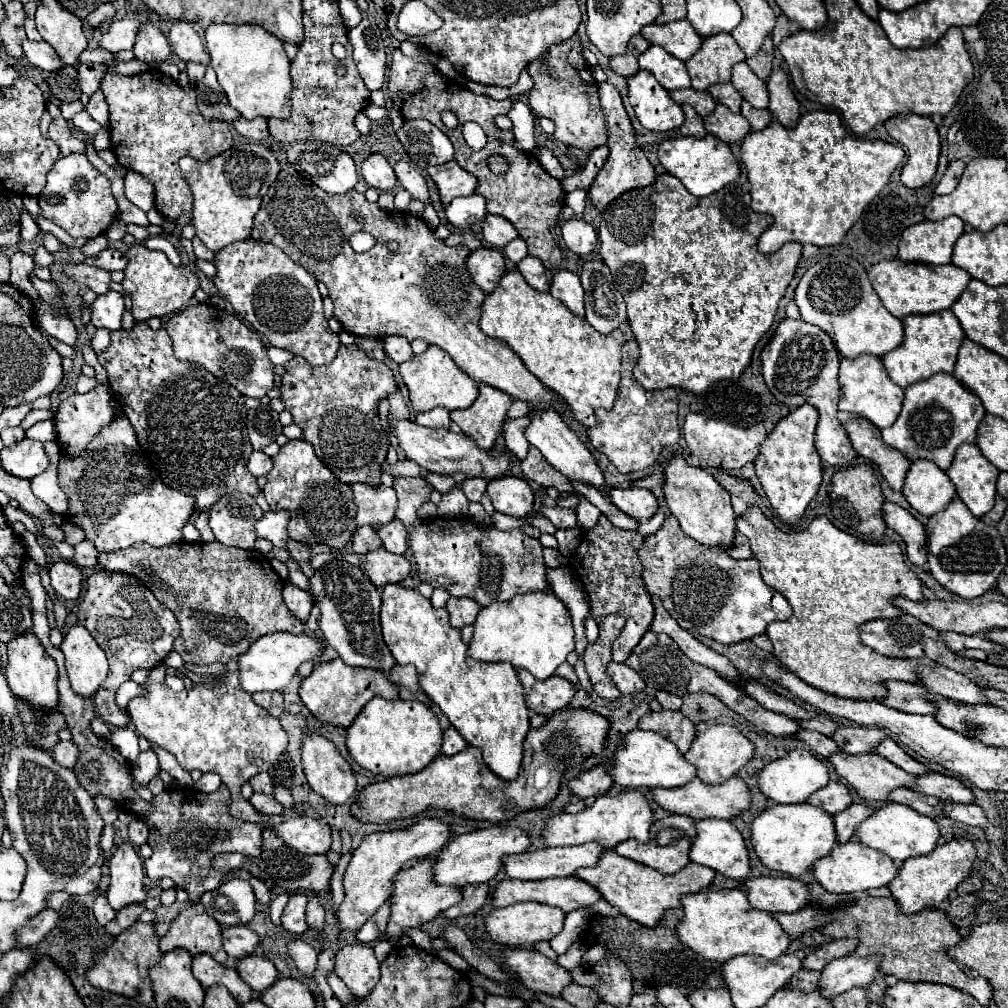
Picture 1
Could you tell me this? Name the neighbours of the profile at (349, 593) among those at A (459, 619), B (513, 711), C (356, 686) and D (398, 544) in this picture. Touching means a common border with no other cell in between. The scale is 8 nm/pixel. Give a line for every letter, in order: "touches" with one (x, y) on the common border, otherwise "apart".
A: apart
B: touches (381, 630)
C: touches (363, 667)
D: apart

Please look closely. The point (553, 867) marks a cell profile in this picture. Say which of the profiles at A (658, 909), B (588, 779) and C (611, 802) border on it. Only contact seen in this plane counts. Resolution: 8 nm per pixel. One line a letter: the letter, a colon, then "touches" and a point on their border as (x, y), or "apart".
A: touches (591, 866)
B: apart
C: touches (579, 844)

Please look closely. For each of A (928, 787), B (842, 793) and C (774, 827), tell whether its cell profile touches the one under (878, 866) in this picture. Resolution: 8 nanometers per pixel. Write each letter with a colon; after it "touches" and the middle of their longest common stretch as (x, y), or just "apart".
A: apart
B: apart
C: touches (825, 855)

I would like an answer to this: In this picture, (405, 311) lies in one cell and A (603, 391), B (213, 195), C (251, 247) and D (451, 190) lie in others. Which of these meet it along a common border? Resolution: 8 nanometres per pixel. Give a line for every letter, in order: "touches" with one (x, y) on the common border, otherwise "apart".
A: touches (518, 355)
B: touches (258, 210)
C: touches (287, 256)
D: apart

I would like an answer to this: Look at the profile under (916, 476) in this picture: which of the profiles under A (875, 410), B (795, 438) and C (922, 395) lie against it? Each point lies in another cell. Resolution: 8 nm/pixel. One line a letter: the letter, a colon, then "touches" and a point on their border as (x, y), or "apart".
A: apart
B: apart
C: touches (930, 460)

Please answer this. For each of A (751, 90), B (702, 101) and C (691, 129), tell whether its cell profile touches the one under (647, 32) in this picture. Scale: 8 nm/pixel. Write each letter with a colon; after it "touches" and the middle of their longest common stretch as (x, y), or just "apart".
A: apart
B: apart
C: apart

